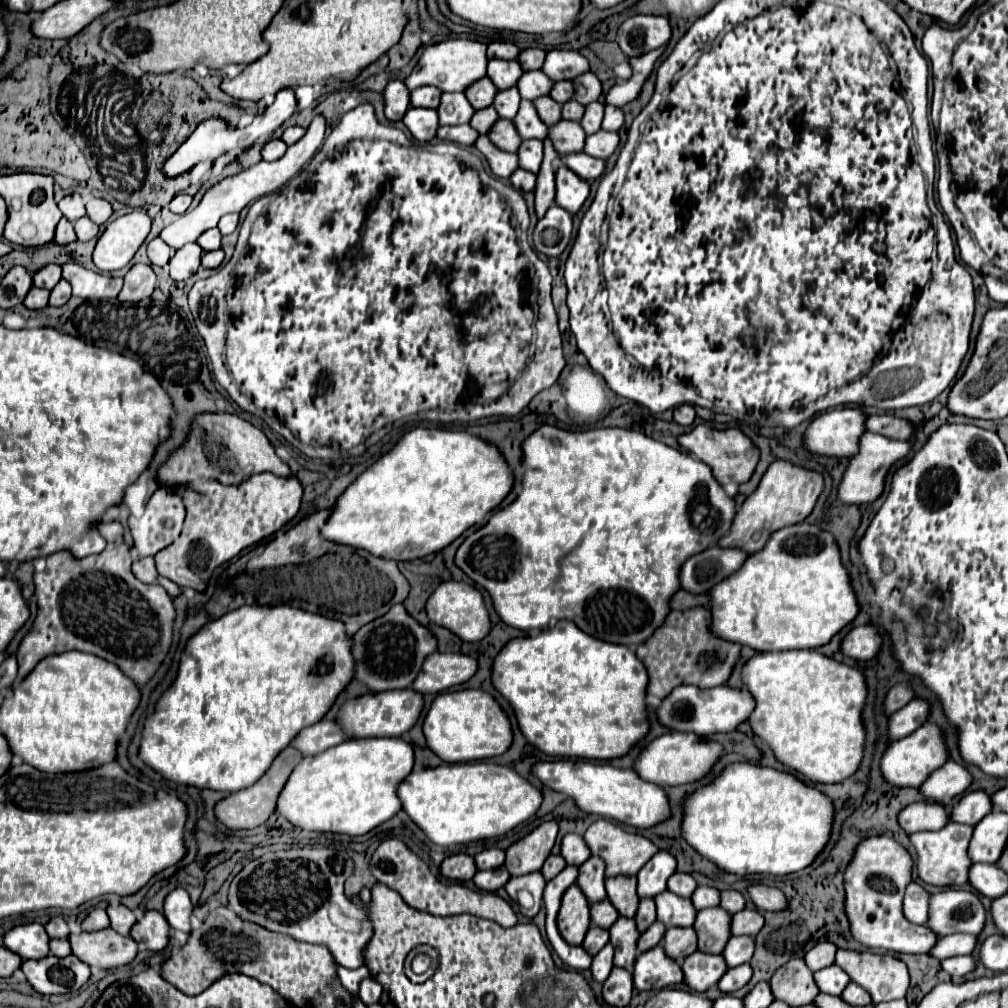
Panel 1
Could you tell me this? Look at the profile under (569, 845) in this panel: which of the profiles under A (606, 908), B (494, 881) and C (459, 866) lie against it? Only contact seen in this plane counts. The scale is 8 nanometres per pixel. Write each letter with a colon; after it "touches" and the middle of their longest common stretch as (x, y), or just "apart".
A: apart
B: apart
C: apart

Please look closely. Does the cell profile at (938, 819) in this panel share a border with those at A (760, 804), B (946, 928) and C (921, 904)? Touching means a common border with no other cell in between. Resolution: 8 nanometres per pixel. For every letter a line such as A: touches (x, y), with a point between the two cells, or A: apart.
A: apart
B: apart
C: apart

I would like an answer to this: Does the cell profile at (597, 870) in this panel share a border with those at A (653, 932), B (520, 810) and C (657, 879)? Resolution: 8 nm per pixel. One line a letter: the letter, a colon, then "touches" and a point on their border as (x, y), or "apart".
A: apart
B: apart
C: apart

